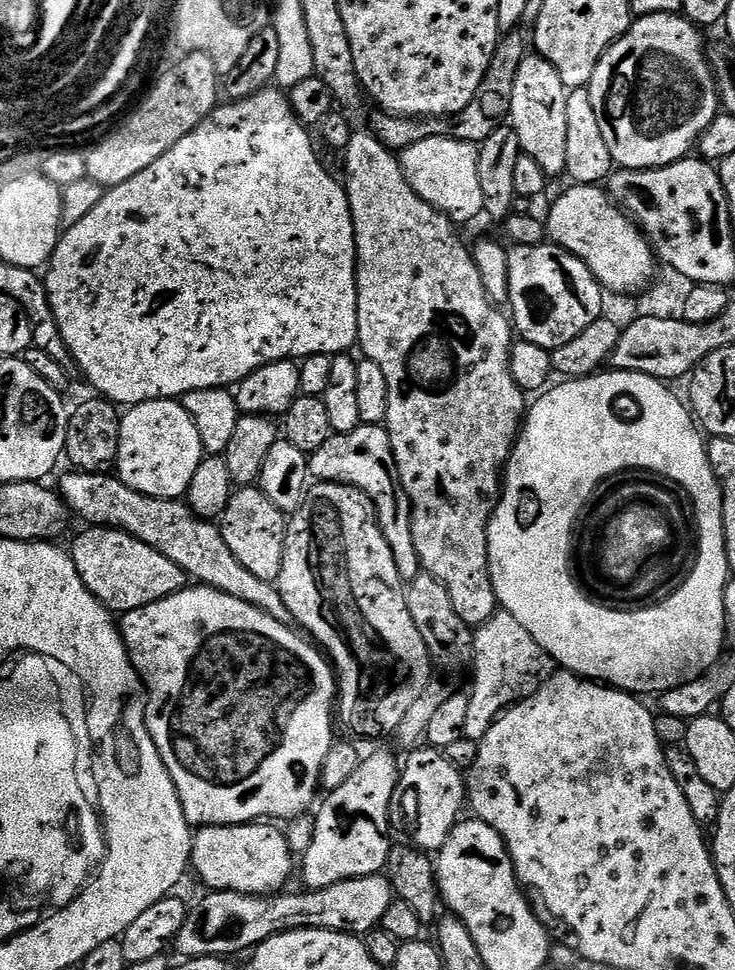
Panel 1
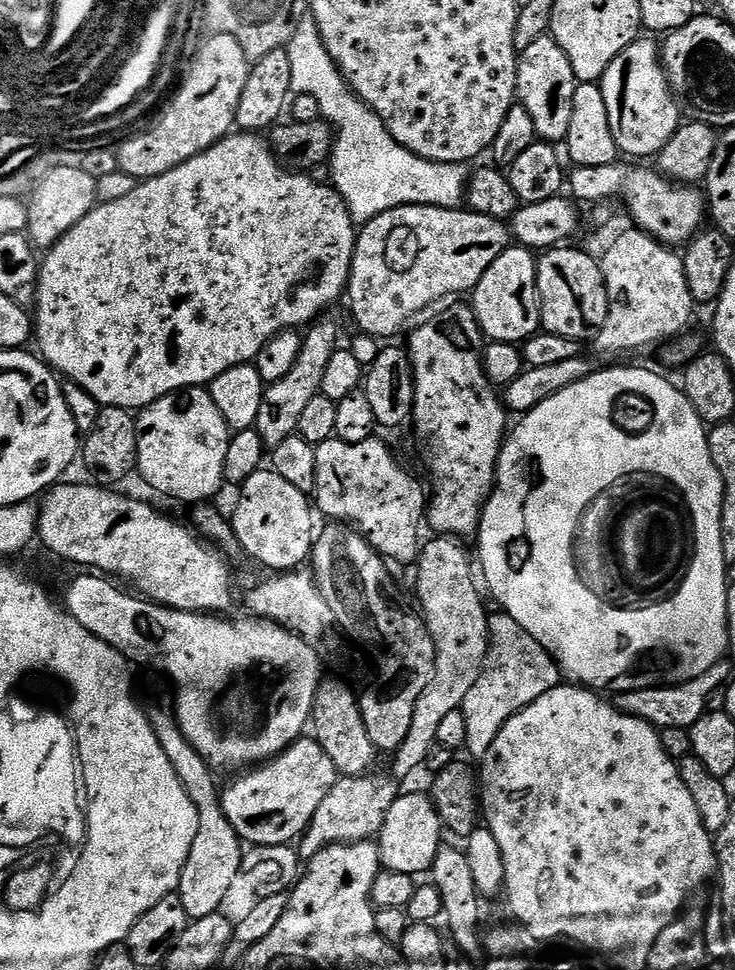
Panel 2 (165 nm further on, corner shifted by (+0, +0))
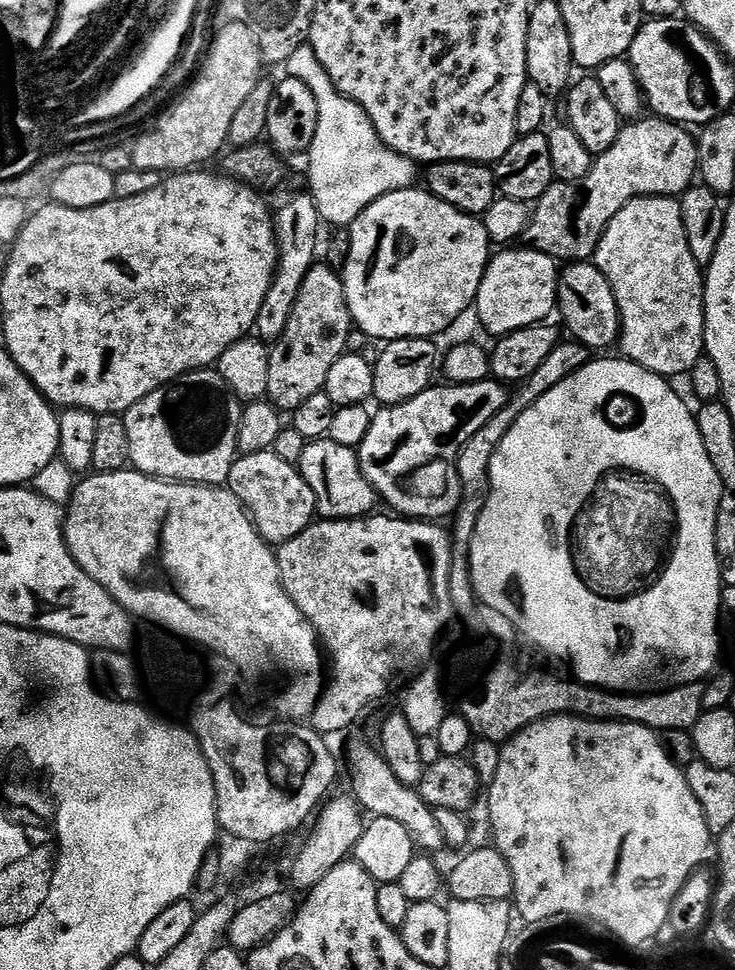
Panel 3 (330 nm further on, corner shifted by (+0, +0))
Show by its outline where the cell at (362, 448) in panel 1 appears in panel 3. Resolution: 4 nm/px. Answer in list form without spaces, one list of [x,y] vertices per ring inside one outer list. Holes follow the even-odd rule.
[[[327,438],[314,440],[308,443],[306,450],[302,450],[298,467],[310,490],[314,490],[319,519],[359,520],[361,516],[377,511],[378,497],[366,474],[362,474],[357,449],[338,446],[338,442]]]

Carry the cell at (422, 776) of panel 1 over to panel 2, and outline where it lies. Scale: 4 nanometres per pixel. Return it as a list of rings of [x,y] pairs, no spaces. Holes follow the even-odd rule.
[[[407,792],[397,796],[394,806],[390,806],[386,822],[378,833],[378,847],[380,863],[387,871],[416,878],[419,877],[419,872],[427,873],[432,867],[434,858],[442,846],[442,825],[438,810],[432,804],[431,795]]]

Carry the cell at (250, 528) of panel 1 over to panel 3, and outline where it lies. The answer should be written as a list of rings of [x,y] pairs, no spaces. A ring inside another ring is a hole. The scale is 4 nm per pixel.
[[[270,450],[249,452],[237,458],[232,463],[227,487],[244,503],[253,524],[267,544],[286,544],[301,536],[317,519],[314,490],[310,490],[299,467],[290,462],[282,462],[282,458]]]

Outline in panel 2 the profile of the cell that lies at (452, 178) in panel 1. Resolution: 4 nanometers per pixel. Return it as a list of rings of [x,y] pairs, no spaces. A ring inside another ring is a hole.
[[[301,19],[286,47],[290,54],[293,93],[315,98],[321,117],[335,131],[330,184],[346,202],[353,224],[366,225],[378,218],[378,214],[407,204],[458,208],[465,203],[469,169],[463,164],[427,160],[399,144],[386,130],[382,118],[378,118],[378,114],[348,87],[346,77],[340,73],[322,42],[315,20]]]

